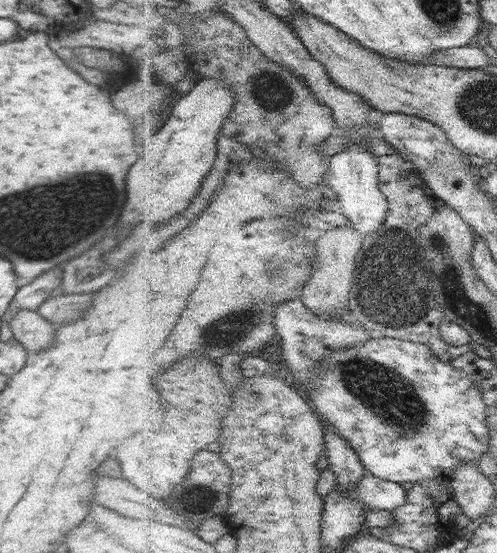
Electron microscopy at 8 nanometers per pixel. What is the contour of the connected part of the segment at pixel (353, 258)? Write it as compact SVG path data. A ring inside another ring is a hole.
M347 228L327 232L315 242L318 252L316 269L301 294L301 298L313 312L321 317L339 318L345 311L351 310L350 296L355 282L357 259L365 241L361 232Z

